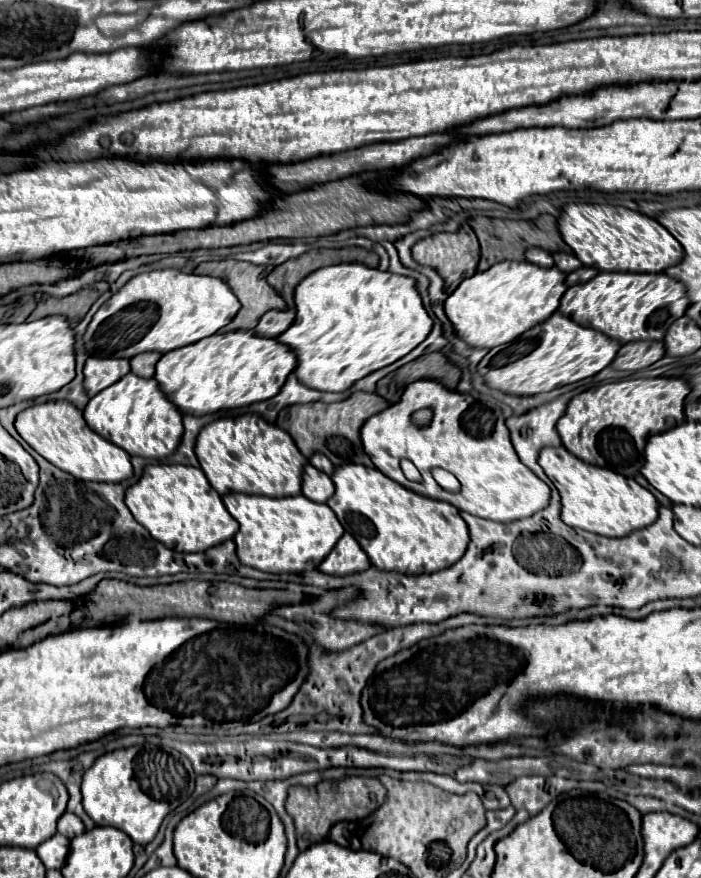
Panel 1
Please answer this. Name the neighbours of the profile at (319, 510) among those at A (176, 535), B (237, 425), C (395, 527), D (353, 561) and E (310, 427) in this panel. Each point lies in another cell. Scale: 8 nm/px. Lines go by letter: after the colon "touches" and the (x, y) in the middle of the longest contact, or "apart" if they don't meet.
A: touches (230, 515)
B: touches (261, 495)
C: touches (336, 516)
D: touches (330, 550)
E: apart

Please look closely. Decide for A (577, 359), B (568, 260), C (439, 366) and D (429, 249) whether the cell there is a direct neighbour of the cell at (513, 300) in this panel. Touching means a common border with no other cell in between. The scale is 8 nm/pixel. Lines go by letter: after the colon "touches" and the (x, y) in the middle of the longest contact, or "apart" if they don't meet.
A: touches (548, 316)
B: touches (559, 269)
C: apart
D: touches (461, 281)

